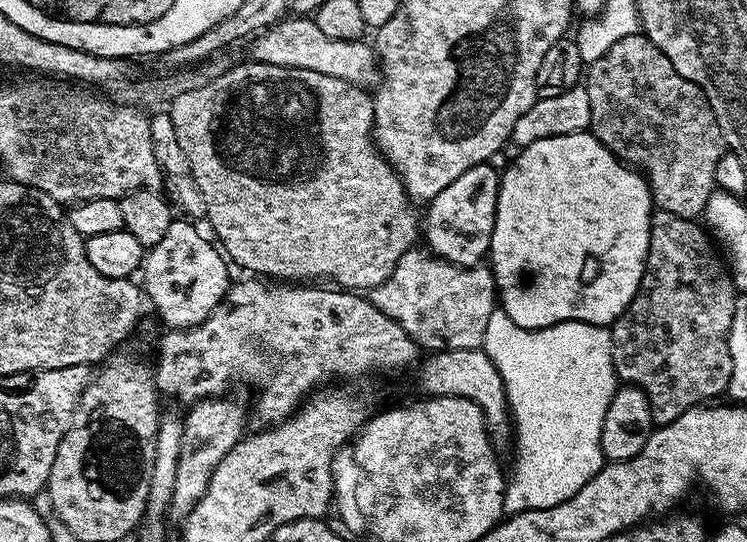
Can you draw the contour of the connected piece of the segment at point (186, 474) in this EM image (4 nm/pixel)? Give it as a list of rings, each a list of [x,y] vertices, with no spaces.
[[[210,396],[207,400],[195,401],[187,409],[184,441],[178,458],[178,478],[174,478],[174,494],[170,505],[173,517],[187,517],[208,489],[218,462],[222,462],[222,458],[226,458],[226,454],[230,454],[233,446],[245,435],[244,408],[238,401],[228,399],[224,396]]]

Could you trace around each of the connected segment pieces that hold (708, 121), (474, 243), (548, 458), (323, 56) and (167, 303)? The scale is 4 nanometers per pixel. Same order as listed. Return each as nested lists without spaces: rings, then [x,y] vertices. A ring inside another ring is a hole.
[[[643,34],[622,38],[622,42],[616,42],[614,46],[610,46],[610,50],[606,50],[606,54],[602,58],[587,65],[586,87],[590,94],[590,110],[592,111],[590,131],[592,135],[598,137],[619,160],[635,168],[648,181],[655,207],[659,211],[678,214],[687,220],[696,220],[703,213],[704,207],[708,205],[708,200],[711,199],[712,193],[717,187],[716,171],[720,165],[720,160],[726,154],[726,145],[724,135],[720,132],[720,123],[717,122],[716,116],[712,113],[710,102],[704,97],[703,88],[686,78],[682,78],[682,74],[678,74],[678,70],[674,70],[670,58],[666,58],[666,54],[662,54],[662,50],[658,50],[658,46],[654,46],[654,42],[650,42]]]
[[[485,162],[458,174],[442,194],[427,201],[428,220],[426,216],[426,236],[433,256],[449,260],[460,268],[475,268],[480,260],[489,255],[492,247],[492,235],[496,222],[496,211],[499,204],[500,177],[499,171],[492,169],[491,163]]]
[[[497,310],[490,314],[490,322],[486,322],[482,350],[490,362],[494,362],[504,383],[516,440],[516,461],[512,464],[512,472],[510,468],[510,479],[504,490],[505,513],[549,508],[574,498],[574,494],[578,494],[578,490],[582,490],[582,486],[586,486],[606,463],[602,422],[618,387],[612,361],[611,331],[603,324],[577,320],[549,328],[523,328],[510,318],[510,314]]]
[[[296,14],[291,18],[293,20],[284,18],[271,28],[265,28],[251,41],[252,60],[270,66],[314,70],[318,74],[330,74],[330,78],[342,78],[346,82],[361,86],[372,86],[377,83],[382,73],[375,47],[371,43],[364,44],[363,39],[329,38],[325,32],[318,30],[315,19],[304,14]]]
[[[188,218],[173,219],[162,242],[147,249],[142,265],[143,291],[147,299],[148,296],[152,299],[161,322],[165,324],[163,327],[168,330],[201,324],[222,303],[230,287],[230,264],[225,253],[191,223],[195,224]]]

